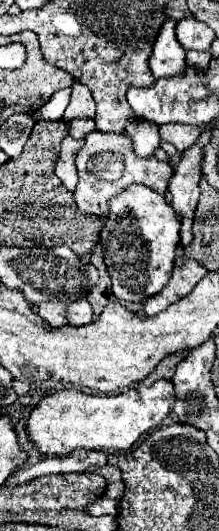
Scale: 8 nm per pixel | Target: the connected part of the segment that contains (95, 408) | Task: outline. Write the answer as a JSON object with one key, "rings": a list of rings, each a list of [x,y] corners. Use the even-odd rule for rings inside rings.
{"rings":[[[166,378],[156,380],[152,386],[130,388],[120,396],[58,390],[44,396],[34,406],[26,430],[44,456],[66,456],[76,448],[128,450],[144,432],[158,428],[160,422],[172,412],[172,404],[176,402],[174,394],[174,384]]]}

